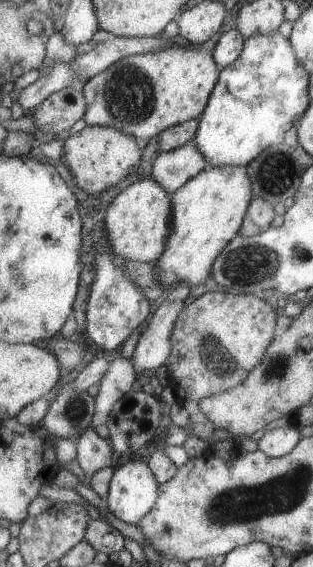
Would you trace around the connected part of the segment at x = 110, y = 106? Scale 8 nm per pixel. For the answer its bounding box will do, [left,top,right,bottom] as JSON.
[83,45,222,141]

